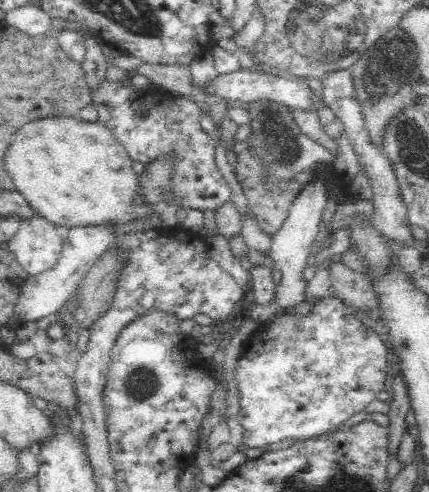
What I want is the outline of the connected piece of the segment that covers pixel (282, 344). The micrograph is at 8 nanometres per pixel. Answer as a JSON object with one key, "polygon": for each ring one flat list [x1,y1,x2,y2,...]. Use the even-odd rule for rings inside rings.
{"polygon":[[328,296,320,298,312,307,310,315,303,316,298,314,296,317,286,317,286,314,283,314,278,318,272,317,271,319,268,324,259,322,249,326,249,340,244,344,244,350,242,350,242,355,239,357,236,364,233,379,236,388,238,388,239,404,241,408,236,419,242,426,242,429,244,429,242,442,246,444,246,446,249,446,249,448,262,448,273,442,280,442,289,438,298,441,300,439,322,436,326,432,336,429,340,424,352,418,354,414,364,410,364,408,376,398,378,392,384,388,386,376,391,372,390,348,386,346,386,342,382,342,378,334,368,329,368,326,366,326,362,320,358,320,358,318,354,316,354,312,350,311,342,301,338,301,338,298]]}

